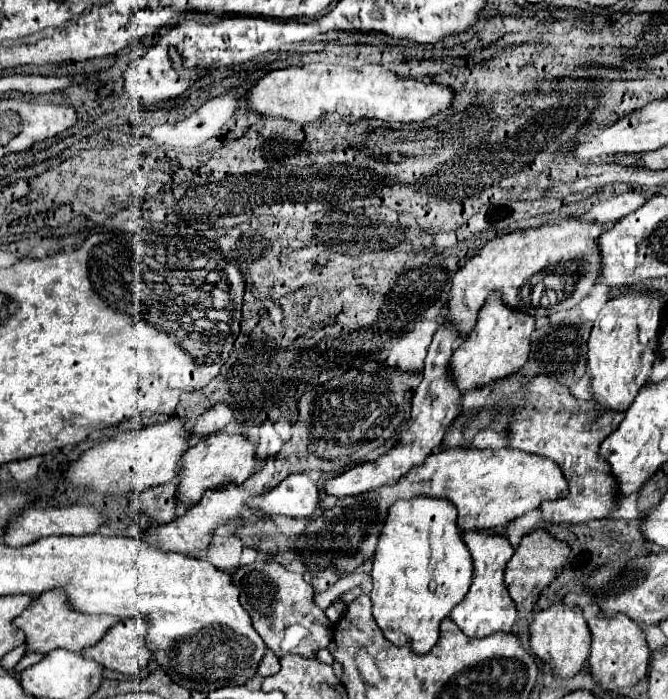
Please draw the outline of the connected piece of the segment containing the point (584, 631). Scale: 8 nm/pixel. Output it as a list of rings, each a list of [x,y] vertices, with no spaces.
[[[560,601],[552,607],[538,609],[534,613],[534,621],[530,623],[530,633],[530,647],[534,655],[538,655],[544,663],[550,663],[558,677],[572,677],[584,667],[590,651],[590,631],[580,607],[570,607]]]

